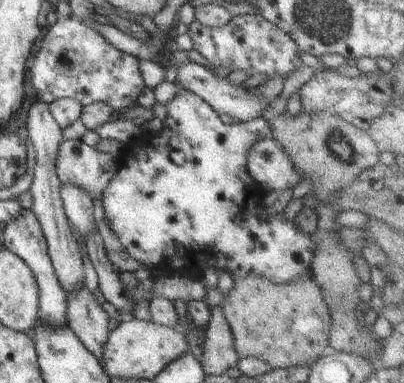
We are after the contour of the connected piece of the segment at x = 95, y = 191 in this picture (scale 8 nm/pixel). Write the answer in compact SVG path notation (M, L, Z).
M64 140L56 157L56 176L62 185L76 185L88 197L102 202L104 189L118 172L119 161L93 149L84 140Z

